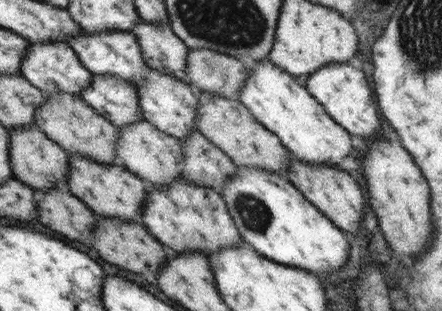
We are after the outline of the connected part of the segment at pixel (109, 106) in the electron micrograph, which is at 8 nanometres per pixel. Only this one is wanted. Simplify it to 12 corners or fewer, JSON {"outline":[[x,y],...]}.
{"outline":[[95,74],[83,97],[111,122],[143,119],[139,88]]}

